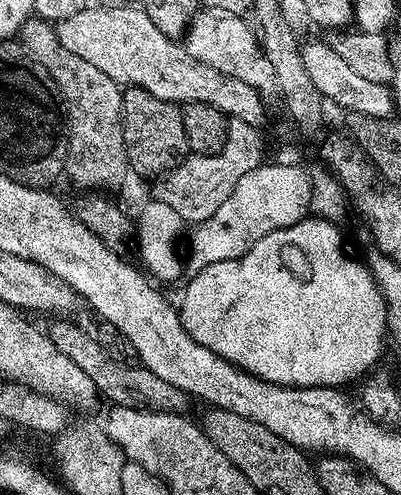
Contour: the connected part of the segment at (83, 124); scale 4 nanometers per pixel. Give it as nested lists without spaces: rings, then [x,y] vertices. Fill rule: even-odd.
[[[31,17],[26,24],[20,26],[18,41],[35,62],[40,62],[46,72],[55,80],[56,87],[62,95],[63,105],[66,107],[68,120],[68,161],[66,163],[67,177],[72,177],[76,186],[81,186],[84,192],[112,192],[130,178],[128,165],[128,145],[124,139],[124,125],[122,124],[122,87],[120,83],[110,80],[106,72],[94,68],[82,56],[74,56],[74,52],[64,47],[62,40],[58,40],[56,27],[44,18]]]

